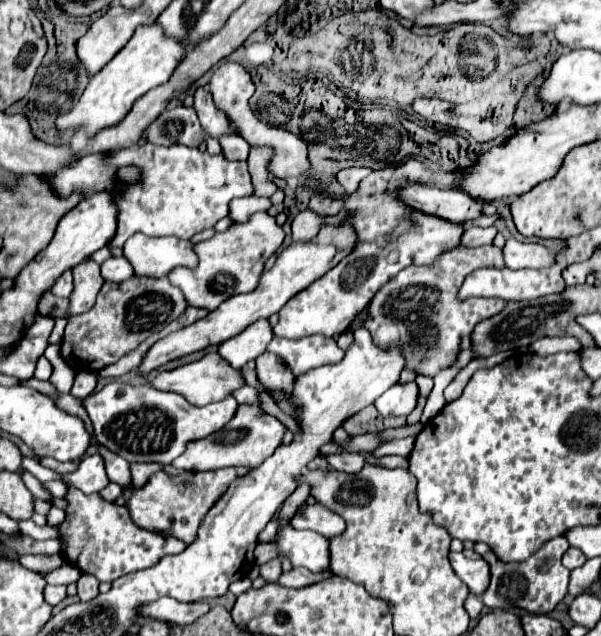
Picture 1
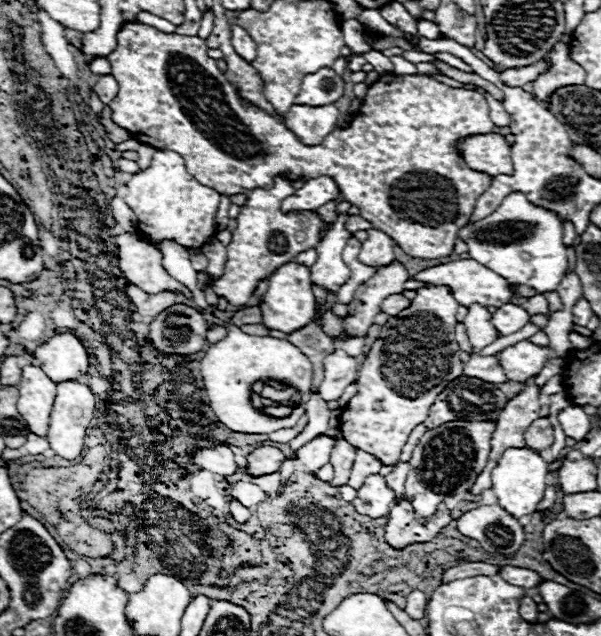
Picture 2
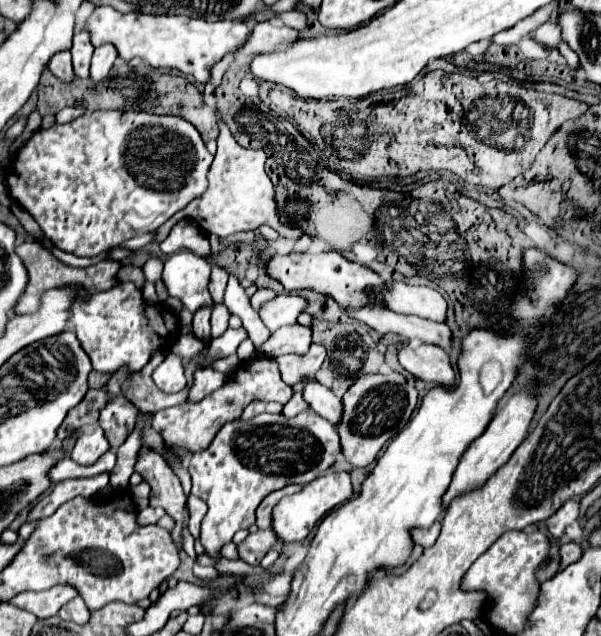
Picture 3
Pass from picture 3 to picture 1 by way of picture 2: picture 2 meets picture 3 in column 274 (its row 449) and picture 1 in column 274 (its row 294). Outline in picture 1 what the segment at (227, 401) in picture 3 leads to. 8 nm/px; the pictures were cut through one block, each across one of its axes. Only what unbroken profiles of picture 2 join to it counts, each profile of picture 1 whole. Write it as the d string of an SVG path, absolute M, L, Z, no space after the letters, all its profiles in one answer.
M242 404L242 406L238 406L234 418L220 432L216 432L204 440L190 442L186 452L182 456L178 456L176 460L172 460L172 466L178 470L216 470L216 468L226 468L226 466L256 468L258 464L262 464L264 458L268 458L268 456L272 456L272 452L276 452L276 448L282 444L284 432L286 432L286 426L278 418L274 418L250 404Z

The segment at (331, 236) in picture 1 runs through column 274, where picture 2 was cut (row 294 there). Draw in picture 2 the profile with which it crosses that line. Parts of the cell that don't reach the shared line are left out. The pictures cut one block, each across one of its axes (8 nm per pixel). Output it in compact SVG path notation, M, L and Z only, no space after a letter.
M288 262L284 266L280 266L272 274L266 294L258 302L258 306L262 310L262 324L268 330L278 330L278 332L284 332L284 334L292 334L292 332L308 326L308 322L316 314L314 294L312 294L310 286L312 286L310 268L306 268L302 264L296 264L296 262Z

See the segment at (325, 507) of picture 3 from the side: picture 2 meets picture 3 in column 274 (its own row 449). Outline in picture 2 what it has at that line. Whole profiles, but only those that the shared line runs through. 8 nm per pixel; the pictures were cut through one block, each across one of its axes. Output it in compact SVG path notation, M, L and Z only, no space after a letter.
M508 448L500 456L494 472L492 472L492 490L498 498L498 504L506 508L512 516L520 518L526 514L534 514L536 504L542 500L546 490L546 478L548 478L548 464L546 460L532 448Z

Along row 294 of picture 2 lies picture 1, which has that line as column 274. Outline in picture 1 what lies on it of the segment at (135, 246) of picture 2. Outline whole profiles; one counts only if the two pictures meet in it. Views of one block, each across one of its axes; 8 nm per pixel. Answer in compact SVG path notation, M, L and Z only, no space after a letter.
M252 148L250 156L248 156L248 170L252 176L252 184L256 188L254 196L266 196L270 198L276 192L274 184L268 184L268 170L266 164L272 158L272 150L270 148Z

